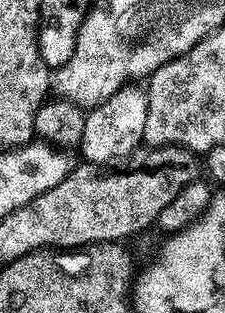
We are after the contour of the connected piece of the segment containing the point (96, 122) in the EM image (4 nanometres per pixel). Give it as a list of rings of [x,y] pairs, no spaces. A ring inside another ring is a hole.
[[[129,84],[122,87],[110,100],[91,107],[85,113],[86,128],[82,128],[82,140],[78,147],[79,157],[86,162],[115,164],[126,160],[141,149],[146,132],[147,93],[139,85]],[[140,89],[140,90],[139,90]]]

